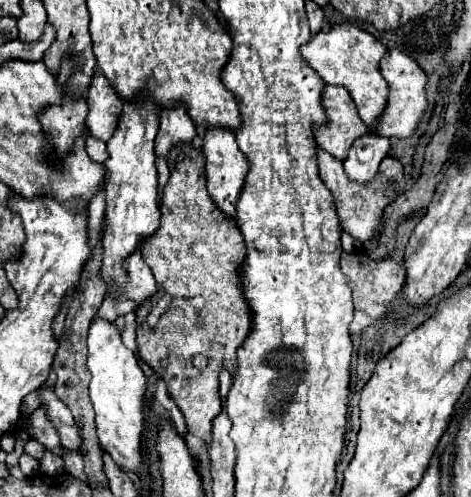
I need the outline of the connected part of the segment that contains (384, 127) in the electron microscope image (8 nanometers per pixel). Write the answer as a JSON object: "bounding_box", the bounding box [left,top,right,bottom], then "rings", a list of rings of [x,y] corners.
{"bounding_box":[377,49,427,137],"rings":[[[389,49],[389,53],[381,59],[381,73],[389,83],[389,103],[385,115],[381,115],[381,121],[377,125],[377,135],[411,137],[417,131],[427,109],[427,75],[415,59],[401,53],[399,49]]]}

